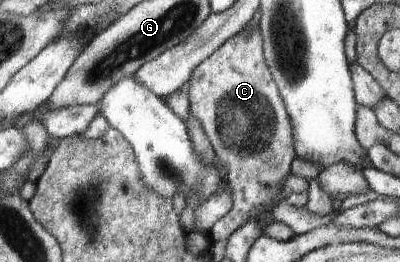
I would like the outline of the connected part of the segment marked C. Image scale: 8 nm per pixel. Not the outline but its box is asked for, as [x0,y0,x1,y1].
[188,28,296,243]

